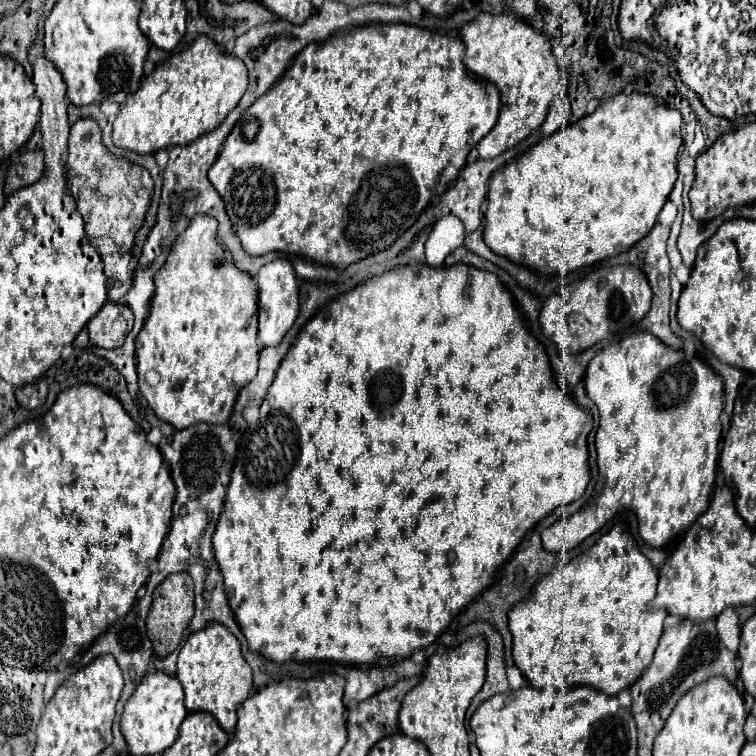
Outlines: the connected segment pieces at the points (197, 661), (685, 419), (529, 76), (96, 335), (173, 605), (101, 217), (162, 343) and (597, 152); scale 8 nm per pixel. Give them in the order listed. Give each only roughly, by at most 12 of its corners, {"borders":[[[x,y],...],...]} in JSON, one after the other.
{"borders":[[[222,623],[178,653],[188,711],[226,733],[252,691],[252,669]],[[650,331],[586,369],[602,493],[542,531],[618,509],[664,547],[708,507],[724,383]],[[512,11],[462,25],[466,67],[500,89],[490,159],[542,125],[564,73]],[[106,303],[88,323],[90,341],[120,347],[132,329],[128,305]],[[168,575],[154,589],[146,633],[154,653],[178,647],[194,615],[194,581]],[[94,119],[68,139],[68,183],[108,289],[130,287],[154,189]],[[196,215],[154,275],[140,395],[226,423],[258,371],[256,281]],[[620,93],[494,171],[484,243],[542,275],[628,251],[682,115]]]}

